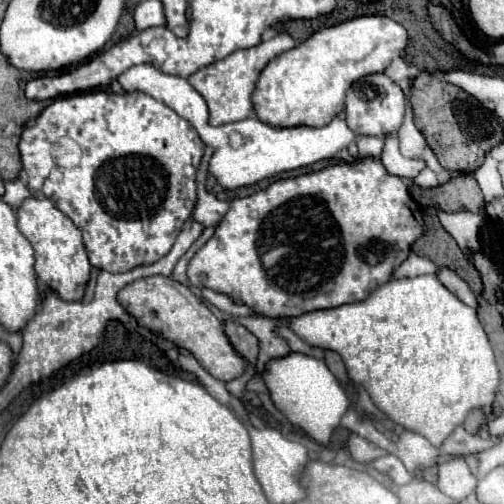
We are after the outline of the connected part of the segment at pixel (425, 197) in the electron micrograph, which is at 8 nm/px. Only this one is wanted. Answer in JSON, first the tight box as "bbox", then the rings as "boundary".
{"bbox":[411,173,485,213],"boundary":[[[461,173],[447,181],[445,185],[433,187],[433,189],[421,189],[419,185],[413,185],[411,195],[415,201],[425,203],[425,205],[435,205],[441,207],[443,211],[473,211],[479,213],[485,209],[485,199],[483,193],[475,181],[473,175]]]}

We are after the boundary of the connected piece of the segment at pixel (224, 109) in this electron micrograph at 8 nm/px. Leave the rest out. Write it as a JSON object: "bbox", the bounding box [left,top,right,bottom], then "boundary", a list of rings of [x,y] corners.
{"bbox":[189,33,295,125],"boundary":[[[277,33],[275,37],[261,41],[255,47],[249,49],[239,49],[233,51],[231,55],[227,55],[225,59],[211,63],[203,69],[199,69],[197,73],[193,73],[189,77],[189,83],[205,97],[207,107],[209,107],[209,123],[211,125],[223,125],[223,123],[233,123],[233,121],[241,121],[253,115],[253,89],[255,83],[259,79],[259,73],[263,71],[263,67],[277,55],[289,51],[295,47],[295,41],[289,33]]]}

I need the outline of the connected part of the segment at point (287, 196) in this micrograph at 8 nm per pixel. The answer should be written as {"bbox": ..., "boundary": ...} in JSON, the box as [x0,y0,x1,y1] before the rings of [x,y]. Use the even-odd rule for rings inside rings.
{"bbox":[187,157,425,319],"boundary":[[[367,157],[367,159],[353,161],[353,163],[329,165],[329,167],[321,169],[321,171],[307,173],[307,175],[279,179],[279,181],[273,181],[267,189],[261,189],[261,191],[257,191],[257,193],[253,193],[249,197],[233,199],[231,205],[229,205],[229,211],[225,213],[225,217],[217,223],[213,237],[189,261],[187,277],[199,289],[209,287],[213,291],[231,295],[235,301],[241,301],[245,305],[251,305],[259,315],[267,315],[271,319],[277,319],[277,317],[293,317],[293,315],[301,315],[305,311],[331,309],[331,307],[339,307],[339,305],[345,305],[345,303],[363,301],[377,285],[383,285],[383,283],[387,283],[391,279],[393,271],[409,257],[411,245],[423,233],[425,233],[425,223],[423,223],[423,217],[421,217],[419,205],[411,199],[411,195],[407,191],[407,185],[403,183],[403,179],[387,173],[387,169],[385,169],[385,165],[381,161],[375,161],[373,157]]]}

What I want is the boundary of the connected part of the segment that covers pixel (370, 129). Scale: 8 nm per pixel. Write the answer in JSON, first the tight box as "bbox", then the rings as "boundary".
{"bbox":[345,73,405,135],"boundary":[[[375,73],[359,79],[347,91],[345,119],[347,125],[359,135],[393,135],[403,123],[405,113],[405,95],[401,87],[391,81],[385,73]]]}

